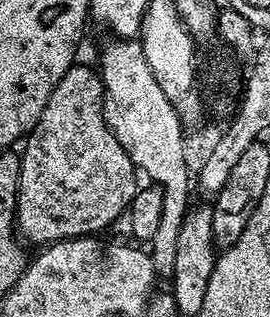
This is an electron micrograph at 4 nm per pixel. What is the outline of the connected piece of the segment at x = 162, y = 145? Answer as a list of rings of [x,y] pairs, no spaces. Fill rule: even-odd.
[[[114,38],[101,51],[101,67],[99,74],[101,84],[105,87],[105,120],[107,125],[115,133],[119,145],[131,157],[134,167],[138,172],[150,175],[152,182],[162,188],[163,211],[159,222],[159,229],[151,242],[151,254],[153,256],[153,268],[158,276],[172,276],[179,249],[179,233],[185,224],[185,216],[191,210],[189,204],[189,183],[191,187],[191,171],[185,168],[185,135],[181,118],[177,116],[177,110],[167,101],[167,93],[155,81],[155,73],[151,73],[151,65],[147,65],[147,57],[143,57],[143,45],[137,39]]]

